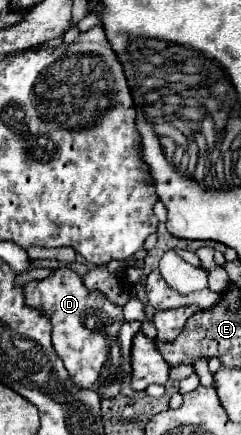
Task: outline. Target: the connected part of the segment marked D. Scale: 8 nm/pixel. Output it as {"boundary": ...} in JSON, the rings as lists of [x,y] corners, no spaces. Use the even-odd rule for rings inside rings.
{"boundary":[[[60,268],[44,280],[22,286],[24,300],[48,316],[52,324],[52,346],[62,358],[72,382],[78,388],[96,390],[102,398],[116,398],[122,388],[120,378],[132,374],[132,340],[142,330],[142,322],[126,322],[122,306],[110,302],[102,292],[88,290],[82,278],[70,268]]]}

